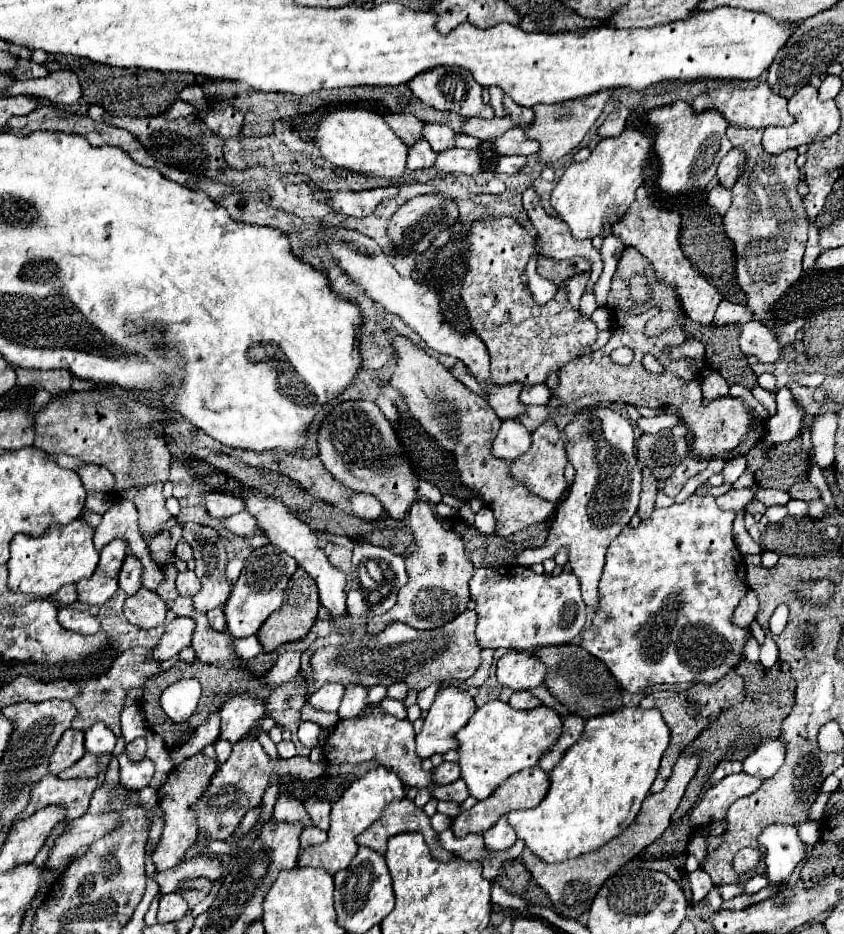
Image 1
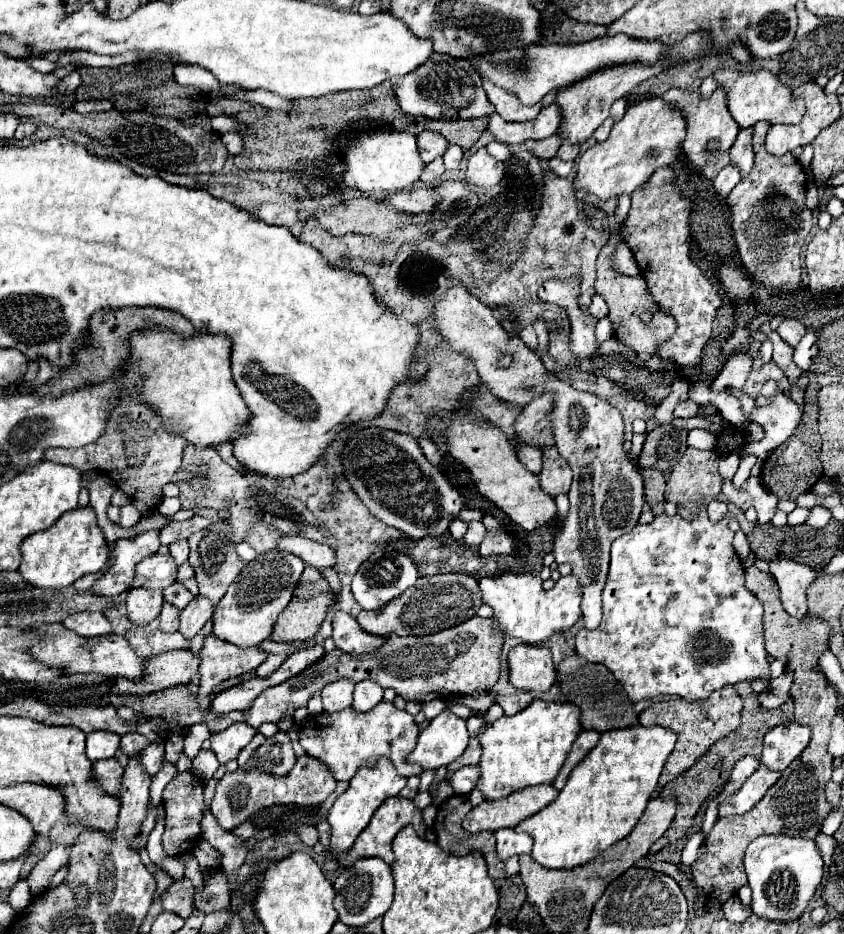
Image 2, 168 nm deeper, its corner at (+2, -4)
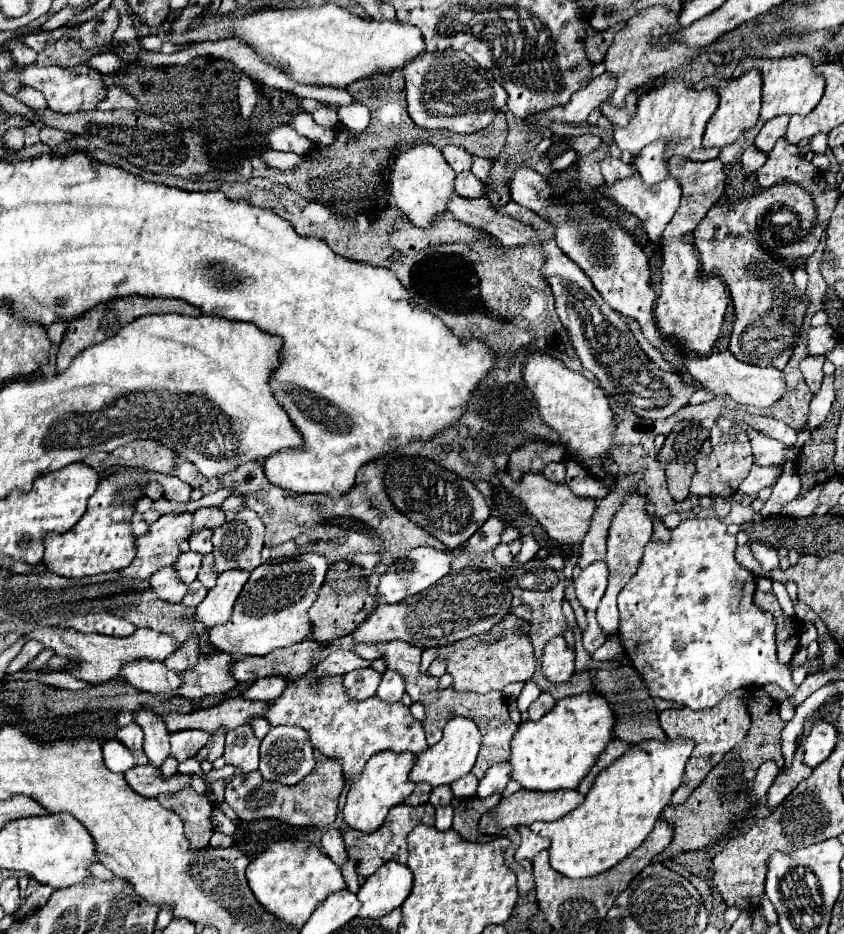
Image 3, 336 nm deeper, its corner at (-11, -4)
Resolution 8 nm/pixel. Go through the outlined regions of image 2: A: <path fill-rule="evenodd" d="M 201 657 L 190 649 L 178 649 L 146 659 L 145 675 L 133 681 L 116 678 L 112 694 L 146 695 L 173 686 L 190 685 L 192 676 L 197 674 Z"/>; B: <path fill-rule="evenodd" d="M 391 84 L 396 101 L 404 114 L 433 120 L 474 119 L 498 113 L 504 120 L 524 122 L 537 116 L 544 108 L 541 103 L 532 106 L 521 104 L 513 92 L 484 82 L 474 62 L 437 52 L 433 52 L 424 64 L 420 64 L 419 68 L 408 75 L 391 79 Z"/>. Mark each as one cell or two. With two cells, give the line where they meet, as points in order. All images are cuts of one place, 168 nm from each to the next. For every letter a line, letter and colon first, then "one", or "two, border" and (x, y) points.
A: one
B: two, border (484, 82), (482, 84), (483, 90), (495, 112)

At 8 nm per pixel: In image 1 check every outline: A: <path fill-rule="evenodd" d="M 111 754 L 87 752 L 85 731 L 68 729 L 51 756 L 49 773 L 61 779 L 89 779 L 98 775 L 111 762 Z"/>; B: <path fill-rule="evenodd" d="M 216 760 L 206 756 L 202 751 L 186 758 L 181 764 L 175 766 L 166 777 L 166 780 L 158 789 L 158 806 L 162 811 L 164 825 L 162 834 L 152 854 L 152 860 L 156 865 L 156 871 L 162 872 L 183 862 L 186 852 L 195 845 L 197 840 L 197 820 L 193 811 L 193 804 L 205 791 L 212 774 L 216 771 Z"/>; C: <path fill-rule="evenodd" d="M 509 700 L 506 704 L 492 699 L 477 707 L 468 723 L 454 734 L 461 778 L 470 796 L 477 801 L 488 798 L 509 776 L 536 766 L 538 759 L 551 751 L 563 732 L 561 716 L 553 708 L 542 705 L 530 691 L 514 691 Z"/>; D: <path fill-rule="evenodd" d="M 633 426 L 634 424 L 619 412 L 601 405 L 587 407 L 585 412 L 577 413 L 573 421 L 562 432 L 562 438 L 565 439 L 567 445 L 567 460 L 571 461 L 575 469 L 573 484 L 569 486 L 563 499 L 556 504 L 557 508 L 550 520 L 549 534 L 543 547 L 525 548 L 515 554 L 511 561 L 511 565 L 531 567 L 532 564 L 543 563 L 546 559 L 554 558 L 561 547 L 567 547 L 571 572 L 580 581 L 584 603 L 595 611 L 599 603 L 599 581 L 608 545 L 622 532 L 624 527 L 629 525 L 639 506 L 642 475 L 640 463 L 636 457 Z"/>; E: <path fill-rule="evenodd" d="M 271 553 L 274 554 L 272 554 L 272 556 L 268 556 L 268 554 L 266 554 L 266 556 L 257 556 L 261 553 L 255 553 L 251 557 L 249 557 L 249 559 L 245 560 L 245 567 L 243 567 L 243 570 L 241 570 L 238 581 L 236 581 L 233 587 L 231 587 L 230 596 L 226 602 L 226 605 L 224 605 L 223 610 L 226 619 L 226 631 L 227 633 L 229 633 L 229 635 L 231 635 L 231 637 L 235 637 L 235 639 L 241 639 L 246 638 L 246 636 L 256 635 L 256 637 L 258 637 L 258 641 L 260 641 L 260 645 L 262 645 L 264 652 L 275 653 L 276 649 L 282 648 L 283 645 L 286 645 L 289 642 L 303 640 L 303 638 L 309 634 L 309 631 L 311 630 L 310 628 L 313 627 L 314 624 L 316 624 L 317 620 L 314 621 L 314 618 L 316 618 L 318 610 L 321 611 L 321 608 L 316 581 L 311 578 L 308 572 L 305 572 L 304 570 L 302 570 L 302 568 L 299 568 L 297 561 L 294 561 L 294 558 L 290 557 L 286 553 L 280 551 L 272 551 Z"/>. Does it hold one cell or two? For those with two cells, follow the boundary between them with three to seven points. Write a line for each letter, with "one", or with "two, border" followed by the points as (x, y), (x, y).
A: two, border (86, 750), (73, 764), (56, 774)
B: one
C: two, border (507, 703), (512, 707), (521, 709), (529, 709), (541, 705)
D: one
E: two, border (298, 567), (285, 586), (284, 599), (281, 605), (264, 621), (255, 634)

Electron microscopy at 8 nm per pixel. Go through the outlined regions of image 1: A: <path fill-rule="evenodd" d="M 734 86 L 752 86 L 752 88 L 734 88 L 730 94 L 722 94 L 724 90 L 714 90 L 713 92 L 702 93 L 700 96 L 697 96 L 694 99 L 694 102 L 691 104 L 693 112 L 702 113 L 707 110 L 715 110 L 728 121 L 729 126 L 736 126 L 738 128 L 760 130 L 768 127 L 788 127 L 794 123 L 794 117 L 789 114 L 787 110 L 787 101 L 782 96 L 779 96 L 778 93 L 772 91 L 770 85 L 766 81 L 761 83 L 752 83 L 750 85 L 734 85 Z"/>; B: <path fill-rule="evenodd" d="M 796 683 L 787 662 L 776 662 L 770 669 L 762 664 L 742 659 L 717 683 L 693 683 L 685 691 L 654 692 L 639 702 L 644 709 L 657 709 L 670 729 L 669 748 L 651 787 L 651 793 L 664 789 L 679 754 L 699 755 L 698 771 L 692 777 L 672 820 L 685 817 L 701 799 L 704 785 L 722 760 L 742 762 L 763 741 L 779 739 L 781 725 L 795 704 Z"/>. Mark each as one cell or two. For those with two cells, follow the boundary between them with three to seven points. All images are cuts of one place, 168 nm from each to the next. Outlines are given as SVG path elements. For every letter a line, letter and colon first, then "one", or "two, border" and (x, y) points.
A: one
B: two, border (735, 668), (742, 677), (743, 698), (724, 708), (683, 752)

